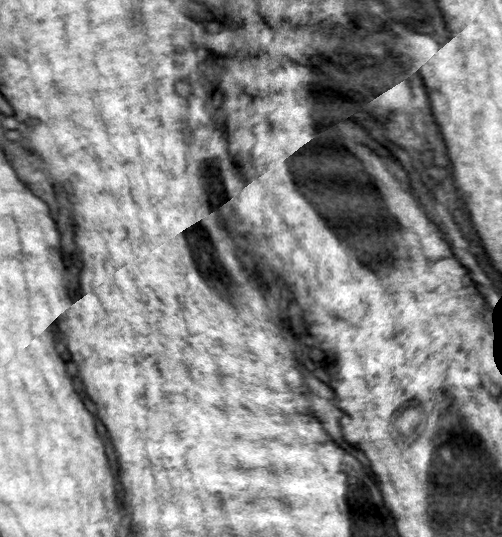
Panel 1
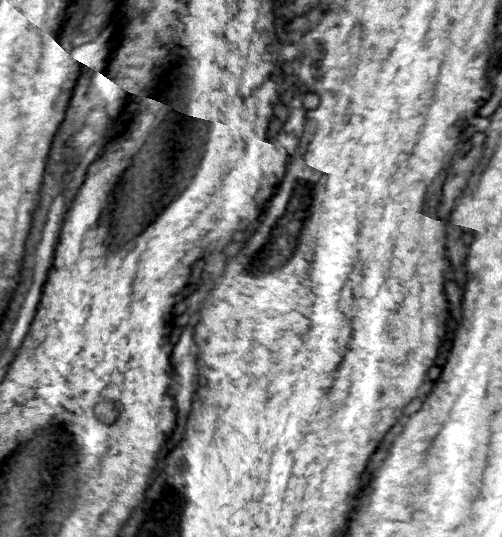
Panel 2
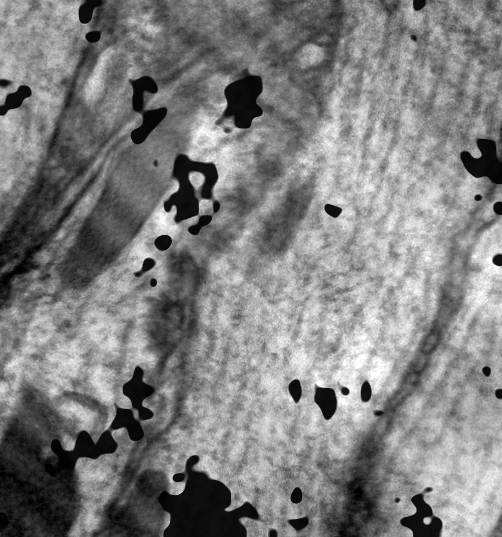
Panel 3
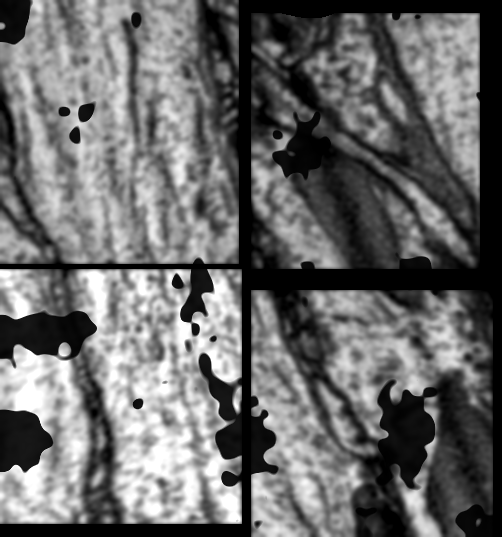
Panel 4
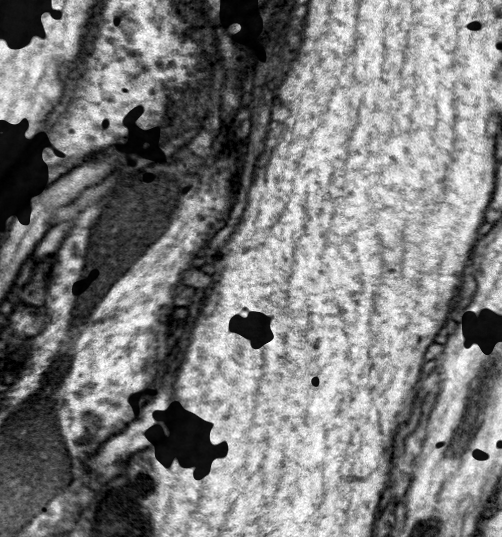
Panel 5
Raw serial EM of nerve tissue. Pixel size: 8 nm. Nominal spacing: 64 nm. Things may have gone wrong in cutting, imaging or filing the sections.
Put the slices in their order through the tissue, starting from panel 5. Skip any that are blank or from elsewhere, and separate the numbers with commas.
5, 4, 3, 1, 2

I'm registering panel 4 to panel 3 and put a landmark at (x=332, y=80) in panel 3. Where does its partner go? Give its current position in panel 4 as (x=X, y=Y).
(x=197, y=89)

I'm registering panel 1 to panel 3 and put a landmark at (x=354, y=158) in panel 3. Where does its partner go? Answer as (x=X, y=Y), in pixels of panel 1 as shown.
(x=172, y=145)

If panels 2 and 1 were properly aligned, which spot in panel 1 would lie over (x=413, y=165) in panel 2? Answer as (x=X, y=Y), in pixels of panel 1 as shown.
(x=80, y=159)

